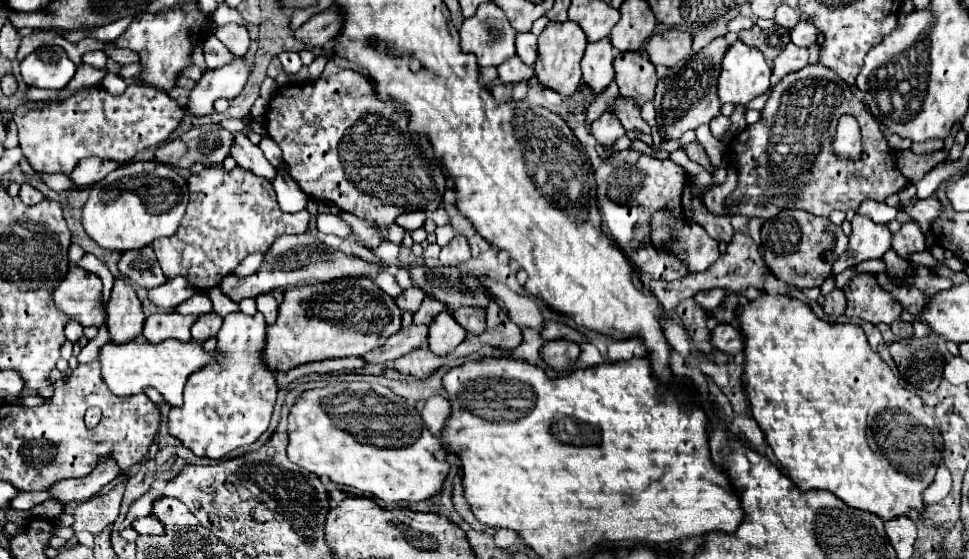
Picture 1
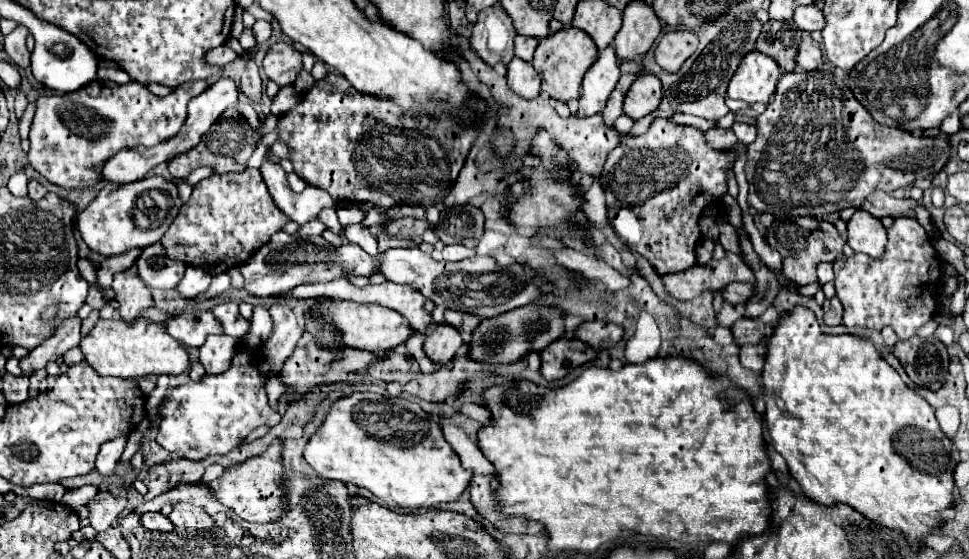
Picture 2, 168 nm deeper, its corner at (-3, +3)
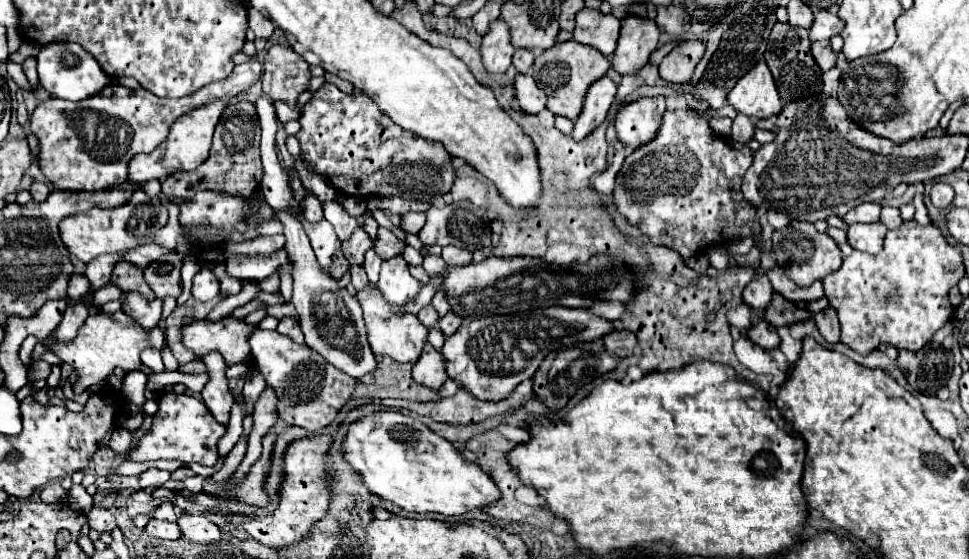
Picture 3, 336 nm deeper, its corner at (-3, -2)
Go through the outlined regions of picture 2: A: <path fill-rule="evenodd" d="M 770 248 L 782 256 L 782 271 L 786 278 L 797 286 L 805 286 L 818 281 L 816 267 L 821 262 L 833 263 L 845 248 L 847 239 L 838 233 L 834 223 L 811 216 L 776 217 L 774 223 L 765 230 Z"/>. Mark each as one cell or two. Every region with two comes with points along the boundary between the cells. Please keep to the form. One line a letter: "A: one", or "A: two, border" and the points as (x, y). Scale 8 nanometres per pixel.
A: one

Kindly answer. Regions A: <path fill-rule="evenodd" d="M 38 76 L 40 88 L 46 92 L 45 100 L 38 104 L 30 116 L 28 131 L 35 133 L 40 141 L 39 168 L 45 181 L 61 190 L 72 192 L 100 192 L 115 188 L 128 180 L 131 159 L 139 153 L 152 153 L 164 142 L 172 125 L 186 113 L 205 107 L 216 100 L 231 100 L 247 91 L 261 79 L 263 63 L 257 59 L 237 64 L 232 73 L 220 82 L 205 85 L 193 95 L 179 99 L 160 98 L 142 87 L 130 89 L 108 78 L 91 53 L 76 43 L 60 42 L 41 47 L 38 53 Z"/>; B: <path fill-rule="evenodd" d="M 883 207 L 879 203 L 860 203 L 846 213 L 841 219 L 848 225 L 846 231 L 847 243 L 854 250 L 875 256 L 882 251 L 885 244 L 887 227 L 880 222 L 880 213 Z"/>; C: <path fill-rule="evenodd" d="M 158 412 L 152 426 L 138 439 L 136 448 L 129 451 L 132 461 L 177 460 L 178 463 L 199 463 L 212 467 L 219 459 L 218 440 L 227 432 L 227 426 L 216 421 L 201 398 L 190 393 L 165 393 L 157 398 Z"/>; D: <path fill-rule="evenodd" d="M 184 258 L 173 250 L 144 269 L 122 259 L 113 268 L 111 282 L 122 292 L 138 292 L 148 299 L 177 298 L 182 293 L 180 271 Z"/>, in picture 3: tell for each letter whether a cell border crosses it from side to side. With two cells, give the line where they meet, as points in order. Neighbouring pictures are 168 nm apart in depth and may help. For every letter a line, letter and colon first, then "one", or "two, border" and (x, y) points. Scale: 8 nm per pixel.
A: two, border (113, 80), (93, 96), (89, 96), (86, 99), (73, 101), (53, 96), (48, 97)
B: two, border (879, 222), (855, 222), (848, 226)
C: one
D: two, border (143, 269), (144, 280), (155, 297)

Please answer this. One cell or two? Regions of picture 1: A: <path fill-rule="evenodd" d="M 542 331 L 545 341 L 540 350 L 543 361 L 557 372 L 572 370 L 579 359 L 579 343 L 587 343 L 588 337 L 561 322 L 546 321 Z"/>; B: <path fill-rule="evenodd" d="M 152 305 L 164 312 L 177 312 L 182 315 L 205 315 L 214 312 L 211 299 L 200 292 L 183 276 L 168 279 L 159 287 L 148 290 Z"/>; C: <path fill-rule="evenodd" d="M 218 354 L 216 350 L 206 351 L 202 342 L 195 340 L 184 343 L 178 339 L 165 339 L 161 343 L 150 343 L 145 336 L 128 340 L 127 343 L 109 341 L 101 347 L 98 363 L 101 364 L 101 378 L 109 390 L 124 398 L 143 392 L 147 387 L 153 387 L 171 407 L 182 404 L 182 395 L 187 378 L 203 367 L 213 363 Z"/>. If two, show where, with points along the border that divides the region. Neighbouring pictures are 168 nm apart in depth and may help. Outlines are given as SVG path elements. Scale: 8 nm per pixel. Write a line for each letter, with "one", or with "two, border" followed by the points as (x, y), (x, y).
A: two, border (545, 342), (553, 339), (566, 339), (572, 340), (577, 344)
B: two, border (198, 291), (185, 300), (172, 310)
C: one

